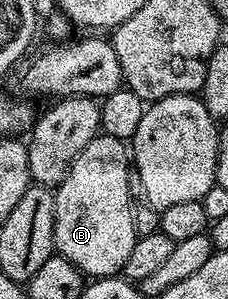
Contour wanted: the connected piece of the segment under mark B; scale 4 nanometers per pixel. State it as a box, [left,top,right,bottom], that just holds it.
[54,134,136,278]

